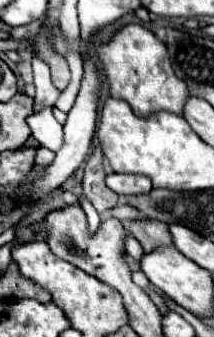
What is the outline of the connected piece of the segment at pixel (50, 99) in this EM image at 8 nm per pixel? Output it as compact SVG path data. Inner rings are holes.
M33 56L33 74L35 74L35 112L47 108L47 106L55 106L57 98L61 96L61 90L57 90L49 78L49 66L45 62L41 62L39 58Z

